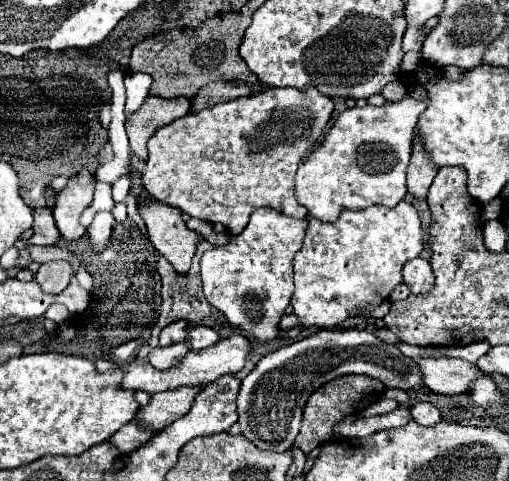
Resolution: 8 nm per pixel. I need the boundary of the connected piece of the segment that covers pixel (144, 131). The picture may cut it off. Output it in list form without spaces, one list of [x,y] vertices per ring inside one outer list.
[[[146,97],[146,103],[126,119],[126,131],[130,139],[130,149],[136,157],[146,157],[148,139],[164,125],[180,119],[190,113],[190,99],[162,99],[162,97]]]

